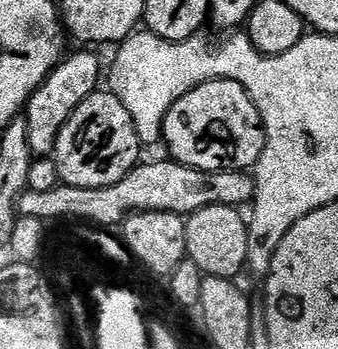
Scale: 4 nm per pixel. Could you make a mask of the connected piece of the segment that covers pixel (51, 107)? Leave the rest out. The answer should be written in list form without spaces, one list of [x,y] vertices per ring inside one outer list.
[[[90,49],[80,50],[83,50],[80,54],[68,53],[27,102],[25,117],[29,128],[29,148],[35,158],[49,158],[54,155],[57,136],[61,136],[61,128],[65,128],[69,116],[73,116],[73,112],[90,94],[100,89],[99,73],[102,70],[104,73],[104,63],[102,66],[98,56],[87,51]]]

